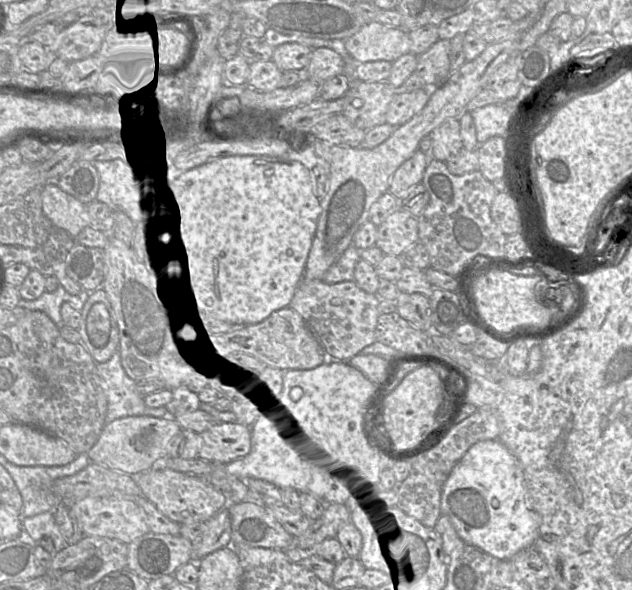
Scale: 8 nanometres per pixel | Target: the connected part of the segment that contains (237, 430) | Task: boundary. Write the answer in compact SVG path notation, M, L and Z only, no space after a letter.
M220 422L200 434L198 458L226 464L251 450L251 429L239 422Z

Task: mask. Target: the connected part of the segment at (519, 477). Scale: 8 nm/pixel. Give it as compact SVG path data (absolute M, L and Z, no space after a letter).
M498 439L479 441L468 449L441 488L440 507L465 543L500 560L509 560L519 551L533 546L538 536L540 517L526 491L521 466Z

